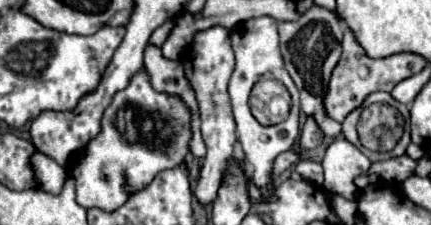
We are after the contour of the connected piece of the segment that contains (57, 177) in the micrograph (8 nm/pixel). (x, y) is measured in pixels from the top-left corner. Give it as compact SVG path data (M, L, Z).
M37 152L31 158L31 164L35 168L35 176L39 180L41 190L51 192L51 194L59 194L63 190L63 184L65 184L65 178L67 178L63 166L59 166L53 158L47 158L41 152Z

